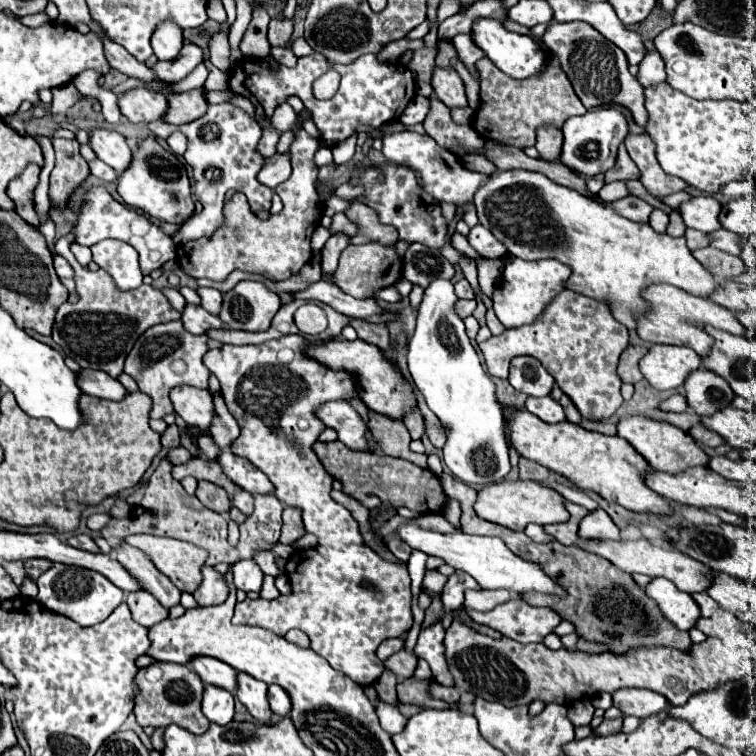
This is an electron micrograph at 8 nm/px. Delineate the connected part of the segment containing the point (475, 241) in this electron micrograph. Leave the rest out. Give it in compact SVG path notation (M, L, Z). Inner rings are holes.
M475 225L469 233L469 243L475 247L475 251L485 259L503 259L507 255L505 245L495 239L495 235L485 229L483 225Z

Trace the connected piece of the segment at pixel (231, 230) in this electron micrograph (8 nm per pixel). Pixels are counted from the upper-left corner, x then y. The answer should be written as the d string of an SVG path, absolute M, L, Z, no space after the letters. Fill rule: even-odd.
M287 103L277 107L277 111L273 113L273 125L281 133L295 133L295 141L289 149L293 173L285 183L277 185L277 195L283 201L283 209L277 215L269 215L269 219L261 221L257 215L251 213L245 195L235 193L231 199L225 201L223 225L211 237L201 237L177 245L177 263L185 275L193 279L225 281L231 271L241 269L247 273L271 275L275 277L275 281L283 281L295 275L311 259L311 235L319 225L319 217L323 215L323 205L315 189L317 167L313 165L313 155L319 149L319 141L307 135L307 131L297 125L297 115Z

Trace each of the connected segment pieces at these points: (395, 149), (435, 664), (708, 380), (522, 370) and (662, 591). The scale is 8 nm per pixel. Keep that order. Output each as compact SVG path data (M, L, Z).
M401 131L401 133L385 133L381 139L383 139L385 157L393 163L407 165L413 171L417 171L417 175L423 181L425 191L429 191L439 201L451 201L455 205L471 203L477 187L481 183L485 183L485 179L489 179L489 175L481 175L481 173L465 169L461 165L461 159L457 159L453 153L449 153L447 149L433 143L433 139L429 139L429 135L419 135L413 131Z
M441 621L425 627L419 633L419 641L417 641L415 653L429 663L431 673L433 673L433 681L437 681L443 687L453 687L455 681L453 681L453 675L449 675L443 637L445 637L445 629L443 629Z
M703 367L693 371L693 375L689 375L689 379L685 381L685 389L687 389L687 397L685 397L687 405L699 417L709 417L729 407L735 397L733 389L725 385L725 381L719 375L713 375Z
M517 357L511 363L509 383L529 397L547 397L555 385L555 379L537 359Z
M653 579L647 587L645 587L647 595L651 599L657 601L657 605L661 607L663 615L677 625L681 631L689 631L695 627L695 623L699 621L701 613L697 603L693 601L693 597L689 593L683 593L675 587L675 583L667 581L667 579Z

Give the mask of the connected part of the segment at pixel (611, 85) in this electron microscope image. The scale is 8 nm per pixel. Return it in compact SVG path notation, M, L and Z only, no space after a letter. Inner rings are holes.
M571 21L571 23L553 23L543 35L543 43L557 55L557 61L565 75L569 77L577 97L587 109L605 107L605 105L621 105L631 111L631 117L637 125L645 125L645 99L643 85L629 73L625 53L619 47L613 47L597 29L589 23Z

